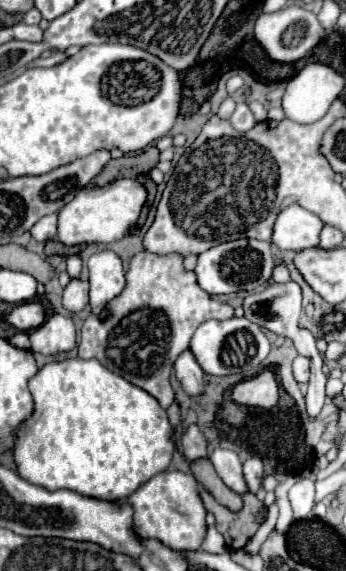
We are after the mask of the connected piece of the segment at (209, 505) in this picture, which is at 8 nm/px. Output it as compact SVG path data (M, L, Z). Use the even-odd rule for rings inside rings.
M200 486L200 498L204 502L204 508L214 514L216 528L226 538L226 548L242 550L258 530L258 524L254 522L254 514L260 510L258 498L254 494L242 494L244 508L240 512L232 512L226 506L218 504L214 496L210 496L210 492L206 492L202 486Z

